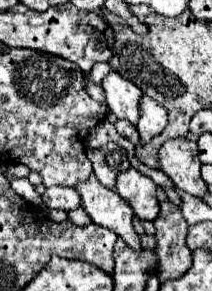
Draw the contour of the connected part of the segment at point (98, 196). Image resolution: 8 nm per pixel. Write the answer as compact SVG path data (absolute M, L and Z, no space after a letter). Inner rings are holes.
M91 174L85 182L75 184L75 190L81 196L81 208L91 216L99 226L105 226L117 232L131 248L139 248L139 236L133 230L133 208L125 200L105 186Z

